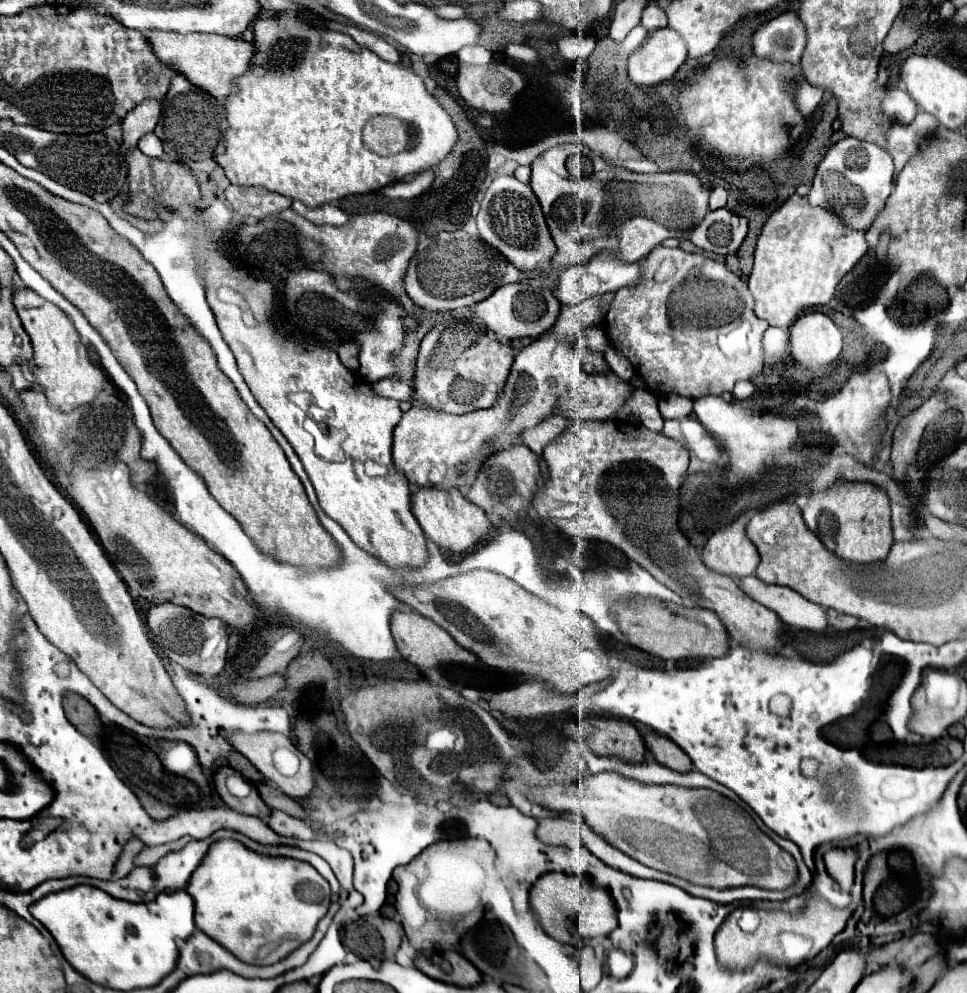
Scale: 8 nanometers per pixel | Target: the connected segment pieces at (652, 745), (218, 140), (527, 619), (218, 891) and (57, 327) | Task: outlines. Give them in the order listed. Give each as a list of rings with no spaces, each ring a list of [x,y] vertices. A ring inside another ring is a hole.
[[[646,729],[642,733],[644,737],[644,745],[646,749],[654,755],[654,759],[662,765],[668,765],[670,769],[676,769],[676,771],[688,771],[692,769],[692,761],[690,757],[674,743],[670,741],[668,737],[652,731],[652,729]]]
[[[172,77],[170,89],[162,103],[162,119],[154,129],[154,133],[164,143],[164,153],[172,161],[188,165],[194,169],[194,173],[212,173],[216,167],[215,156],[225,151],[224,131],[226,121],[222,105],[212,95],[190,85],[184,77]]]
[[[474,569],[474,571],[458,573],[454,577],[446,577],[434,583],[396,585],[396,589],[392,587],[390,591],[396,595],[396,599],[406,603],[420,615],[430,617],[434,623],[446,629],[464,649],[478,655],[478,659],[490,667],[522,673],[532,679],[542,677],[542,681],[548,681],[550,687],[554,687],[554,691],[562,691],[562,693],[576,693],[590,683],[596,683],[614,675],[614,663],[610,663],[612,655],[608,655],[600,647],[596,629],[588,617],[576,615],[576,613],[570,615],[554,607],[552,603],[544,601],[542,597],[526,591],[516,581],[500,573]]]
[[[220,839],[210,845],[206,857],[192,873],[186,891],[196,905],[194,921],[198,929],[232,951],[240,961],[252,965],[272,965],[292,953],[292,949],[298,949],[314,935],[318,921],[326,915],[330,905],[330,885],[310,863],[290,857],[260,855],[234,839]]]
[[[28,287],[14,289],[14,307],[22,321],[24,331],[30,335],[32,351],[34,351],[32,359],[20,365],[24,379],[40,385],[46,391],[48,401],[58,409],[72,411],[80,405],[92,403],[96,393],[104,389],[106,375],[102,369],[90,363],[88,351],[80,343],[80,335],[76,333],[76,327],[66,317],[66,313],[56,309],[56,305],[52,305],[50,301],[44,301],[42,297],[38,297]]]

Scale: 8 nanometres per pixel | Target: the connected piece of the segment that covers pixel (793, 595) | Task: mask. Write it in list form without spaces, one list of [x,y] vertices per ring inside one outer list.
[[[756,575],[742,577],[738,585],[744,593],[748,593],[748,597],[772,609],[784,625],[806,631],[826,629],[826,609],[804,599],[800,593],[792,591],[790,587],[768,585],[760,581]]]

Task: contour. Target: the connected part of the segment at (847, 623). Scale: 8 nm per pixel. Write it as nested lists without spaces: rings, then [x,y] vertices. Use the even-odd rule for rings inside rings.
[[[828,609],[828,625],[832,629],[838,629],[838,631],[848,631],[848,629],[858,627],[858,619],[850,617],[850,615],[842,615],[834,609]]]

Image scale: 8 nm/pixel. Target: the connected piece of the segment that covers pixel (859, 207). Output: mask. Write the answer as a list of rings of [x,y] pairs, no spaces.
[[[846,137],[834,143],[820,161],[808,199],[812,205],[820,205],[844,217],[844,223],[852,229],[866,231],[892,191],[892,175],[894,163],[884,149],[854,137]]]

